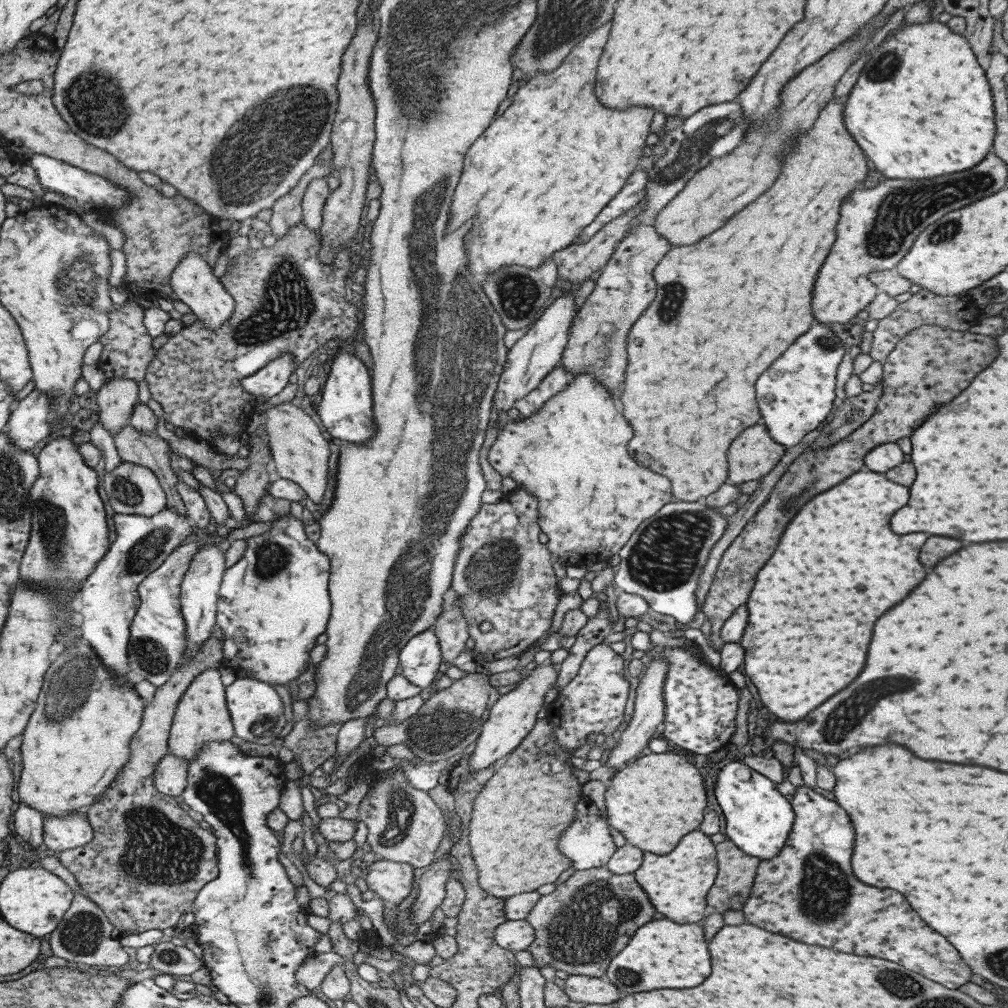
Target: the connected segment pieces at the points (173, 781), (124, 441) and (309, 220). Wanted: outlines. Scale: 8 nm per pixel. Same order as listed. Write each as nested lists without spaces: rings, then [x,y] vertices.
[[[166,753],[154,774],[155,788],[168,797],[181,795],[187,786],[188,768],[186,760],[176,758],[174,753]]]
[[[131,423],[113,434],[113,441],[122,461],[151,469],[166,493],[167,506],[188,518],[186,507],[177,491],[179,479],[169,465],[169,444],[157,434],[136,430]]]
[[[326,178],[311,180],[306,192],[303,194],[301,207],[303,210],[303,223],[311,230],[318,231],[323,221],[323,210],[326,199],[331,193]]]

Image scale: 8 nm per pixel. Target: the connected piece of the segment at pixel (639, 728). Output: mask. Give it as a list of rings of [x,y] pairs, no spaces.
[[[662,655],[652,659],[646,673],[640,679],[636,689],[635,707],[633,717],[629,725],[624,725],[620,740],[612,745],[612,750],[608,754],[607,760],[603,762],[606,768],[616,768],[615,774],[620,769],[632,762],[632,758],[639,756],[643,749],[648,747],[652,738],[661,732],[661,727],[665,719],[665,702],[663,688],[665,685],[666,675],[668,672],[667,658]]]

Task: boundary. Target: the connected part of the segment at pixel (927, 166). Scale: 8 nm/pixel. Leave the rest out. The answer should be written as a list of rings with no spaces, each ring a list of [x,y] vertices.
[[[937,19],[920,24],[904,25],[893,35],[887,35],[881,42],[881,45],[869,54],[869,57],[864,70],[862,70],[862,76],[858,76],[856,84],[854,84],[852,90],[845,98],[845,107],[843,108],[845,129],[860,144],[862,152],[876,164],[876,168],[886,178],[912,178],[912,180],[920,180],[920,178],[944,176],[944,174],[968,170],[968,168],[976,166],[982,158],[985,158],[988,150],[993,147],[996,132],[994,101],[985,70],[978,64],[977,56],[974,54],[973,48],[966,37],[952,32],[946,23],[940,23]]]

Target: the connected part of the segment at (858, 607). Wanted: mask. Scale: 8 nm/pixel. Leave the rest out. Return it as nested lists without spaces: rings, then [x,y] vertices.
[[[868,469],[855,472],[847,479],[844,479],[842,484],[838,484],[836,488],[830,488],[818,496],[814,496],[810,502],[804,504],[804,508],[794,516],[794,520],[786,526],[784,530],[784,536],[780,536],[780,542],[778,542],[778,548],[776,552],[772,554],[772,558],[768,560],[768,564],[758,572],[758,578],[756,578],[756,586],[746,602],[748,606],[748,626],[744,630],[744,636],[742,636],[742,642],[740,646],[746,650],[746,658],[744,658],[744,674],[750,678],[750,682],[758,688],[760,692],[760,700],[764,702],[764,706],[770,713],[775,714],[779,720],[783,721],[798,721],[802,720],[806,714],[810,714],[814,708],[818,708],[820,704],[824,704],[828,698],[832,698],[834,694],[838,694],[840,690],[844,690],[858,674],[860,670],[864,668],[864,662],[866,662],[866,652],[868,652],[868,646],[870,646],[870,640],[872,640],[872,628],[874,628],[874,622],[884,614],[888,612],[892,606],[896,606],[900,600],[904,600],[908,596],[910,590],[914,590],[926,576],[926,570],[924,566],[918,562],[918,554],[920,554],[920,548],[924,546],[926,542],[926,534],[922,532],[912,532],[912,534],[904,534],[904,536],[898,536],[890,530],[888,522],[892,518],[892,514],[906,506],[908,504],[908,488],[906,486],[900,486],[900,484],[894,484],[890,482],[886,476],[882,476],[882,473],[872,472]]]

